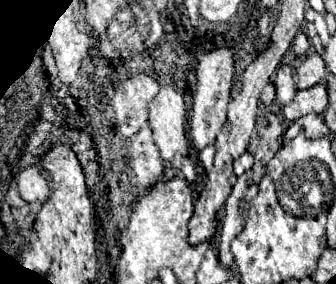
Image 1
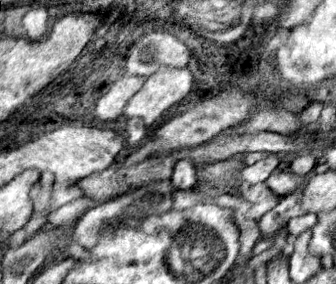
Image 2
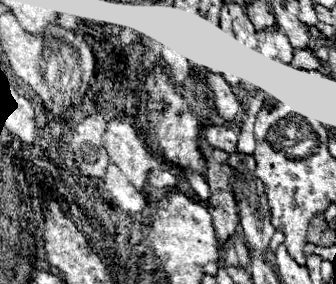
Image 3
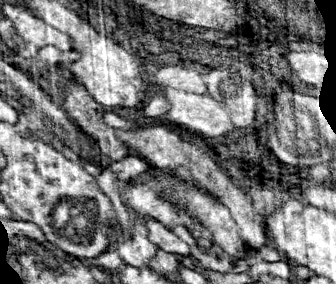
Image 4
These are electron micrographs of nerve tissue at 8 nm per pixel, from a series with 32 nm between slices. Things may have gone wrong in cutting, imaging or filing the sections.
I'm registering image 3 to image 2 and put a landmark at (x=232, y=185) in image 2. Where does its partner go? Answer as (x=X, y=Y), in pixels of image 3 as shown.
(x=242, y=94)

